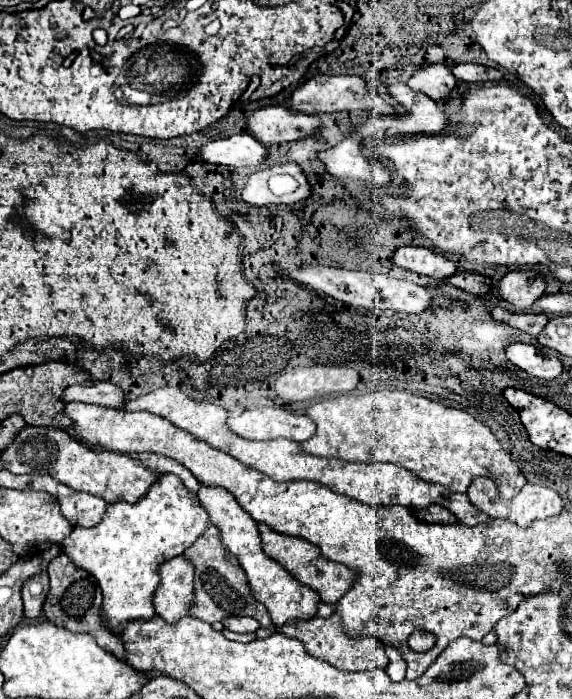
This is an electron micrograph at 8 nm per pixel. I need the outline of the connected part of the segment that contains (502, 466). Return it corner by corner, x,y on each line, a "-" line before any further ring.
374,390
366,394
342,394
312,404
306,410
306,416
316,424
316,434
302,442
302,450
314,456
332,456
346,462
392,462
406,468
412,474
418,474
420,480
430,484
440,484
454,492
466,492
470,482
478,476
486,476
498,484
502,498
514,498
520,488
526,484
526,478
512,462
502,444
494,438
488,426
478,422
468,412
448,408
444,404
432,402
424,396
416,396
400,390

